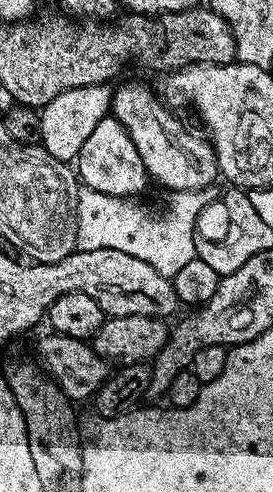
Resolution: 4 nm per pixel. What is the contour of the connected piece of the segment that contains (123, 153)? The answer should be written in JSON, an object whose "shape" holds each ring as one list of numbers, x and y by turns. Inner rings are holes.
{"shape":[[110,114,97,123,96,130,85,139,76,159,76,176,85,187,109,196,130,198,135,195,137,188,148,184,146,167,136,146,132,146,128,130,124,130,122,123]]}

